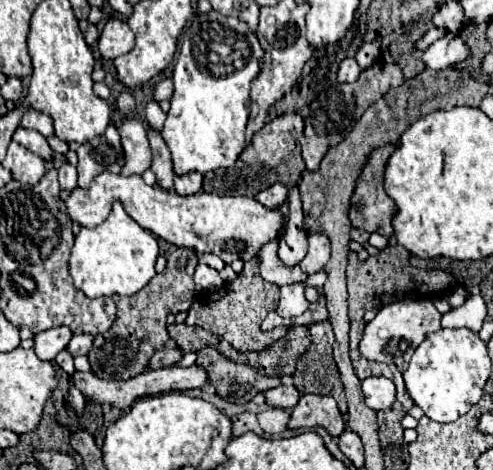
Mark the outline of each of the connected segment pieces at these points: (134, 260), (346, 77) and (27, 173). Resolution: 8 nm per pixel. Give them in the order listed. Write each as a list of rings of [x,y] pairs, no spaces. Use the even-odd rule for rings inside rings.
[[[120,203],[112,209],[110,217],[96,227],[82,227],[76,235],[72,255],[68,261],[74,287],[88,297],[102,295],[134,295],[140,291],[154,275],[154,265],[158,257],[156,237],[142,229]]]
[[[344,59],[338,69],[338,81],[340,83],[354,83],[360,77],[360,73],[362,73],[362,69],[356,63],[356,59]]]
[[[14,141],[10,143],[8,155],[6,155],[2,165],[6,169],[10,169],[10,173],[16,181],[26,183],[26,185],[36,185],[42,179],[44,171],[46,171],[42,157],[38,157],[36,153],[28,151],[26,147],[22,147]]]

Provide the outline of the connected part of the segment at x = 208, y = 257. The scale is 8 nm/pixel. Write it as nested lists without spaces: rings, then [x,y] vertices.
[[[202,253],[202,255],[198,255],[198,263],[200,263],[200,265],[208,265],[208,267],[212,267],[212,269],[216,269],[216,271],[220,271],[220,269],[224,267],[224,261],[222,261],[220,257],[212,255],[212,253]]]

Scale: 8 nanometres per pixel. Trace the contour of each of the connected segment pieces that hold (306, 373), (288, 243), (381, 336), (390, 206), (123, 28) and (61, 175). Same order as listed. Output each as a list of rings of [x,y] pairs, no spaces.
[[[330,321],[310,325],[310,335],[312,335],[312,345],[296,361],[296,373],[292,375],[294,387],[300,393],[316,393],[316,395],[334,397],[340,413],[346,419],[348,407],[346,407],[340,373],[332,357],[334,331]]]
[[[290,189],[290,219],[284,237],[280,237],[280,247],[278,247],[278,257],[286,267],[298,265],[308,249],[308,233],[302,229],[302,205],[300,205],[300,193],[298,189]]]
[[[402,299],[392,305],[382,307],[374,321],[370,321],[364,329],[362,341],[360,341],[360,353],[370,361],[382,361],[382,363],[394,363],[404,365],[410,361],[412,353],[418,349],[418,345],[424,341],[424,337],[432,331],[440,331],[442,313],[434,307],[432,301],[426,299]]]
[[[384,145],[384,147],[378,147],[372,151],[372,157],[368,157],[364,169],[360,171],[360,177],[358,177],[358,183],[356,183],[356,189],[354,189],[354,195],[352,195],[352,201],[350,201],[350,221],[354,227],[358,229],[364,229],[368,233],[380,233],[384,237],[390,237],[392,235],[392,215],[396,211],[396,205],[390,197],[386,197],[384,193],[384,187],[382,187],[382,181],[384,181],[384,165],[386,165],[386,159],[390,157],[390,153],[394,151],[394,145]]]
[[[108,19],[98,41],[100,55],[104,59],[116,59],[128,53],[132,47],[134,47],[134,33],[130,31],[128,23],[120,19]]]
[[[64,163],[58,169],[58,181],[62,189],[74,189],[76,187],[76,169],[70,163]]]

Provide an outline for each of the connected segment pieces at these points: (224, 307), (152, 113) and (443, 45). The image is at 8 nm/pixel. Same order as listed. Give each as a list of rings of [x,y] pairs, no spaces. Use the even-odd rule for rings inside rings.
[[[255,257],[244,263],[243,270],[236,277],[236,281],[228,283],[226,287],[220,287],[214,293],[200,293],[190,311],[188,311],[188,325],[198,325],[206,331],[212,331],[214,335],[222,335],[228,339],[228,343],[238,351],[262,351],[270,347],[276,339],[286,335],[286,327],[276,327],[274,331],[264,333],[260,329],[264,317],[278,307],[280,299],[280,287],[266,283],[258,273],[258,259]]]
[[[150,101],[146,107],[144,107],[144,115],[146,115],[146,121],[150,127],[154,129],[162,129],[164,127],[164,121],[166,121],[166,113],[160,109],[160,105],[156,101]]]
[[[448,33],[446,37],[438,39],[424,51],[422,61],[426,63],[426,67],[440,71],[440,69],[448,69],[448,67],[454,67],[456,63],[466,61],[470,55],[472,55],[470,47],[458,35]]]

